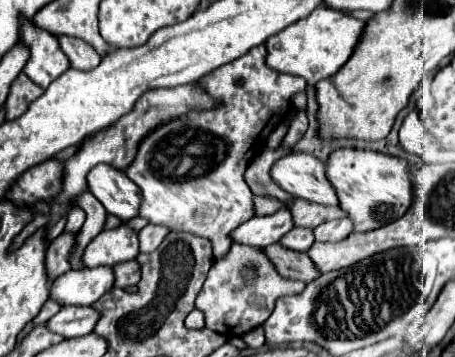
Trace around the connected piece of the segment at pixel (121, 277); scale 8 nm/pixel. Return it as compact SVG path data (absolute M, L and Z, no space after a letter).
M126 261L126 263L118 263L114 267L116 273L116 287L130 287L136 285L140 281L140 265L136 261Z

